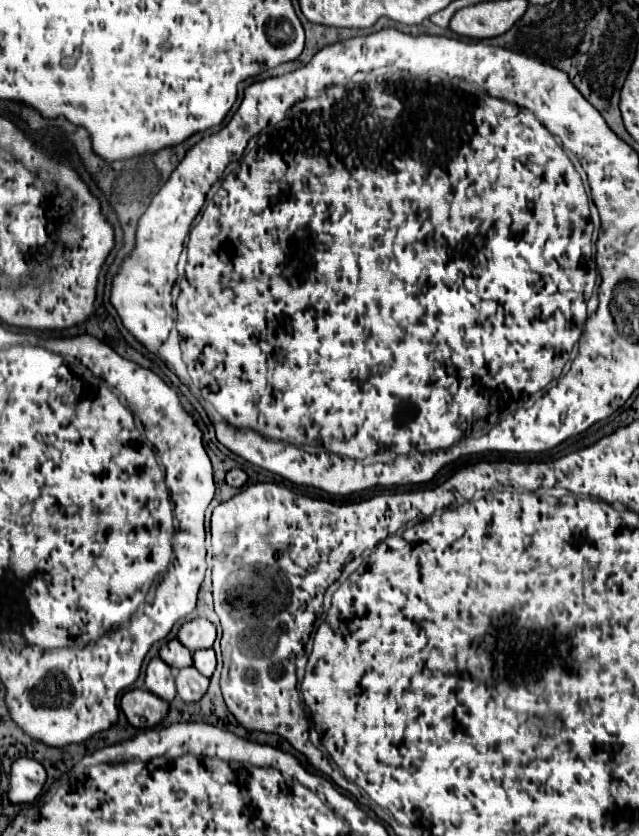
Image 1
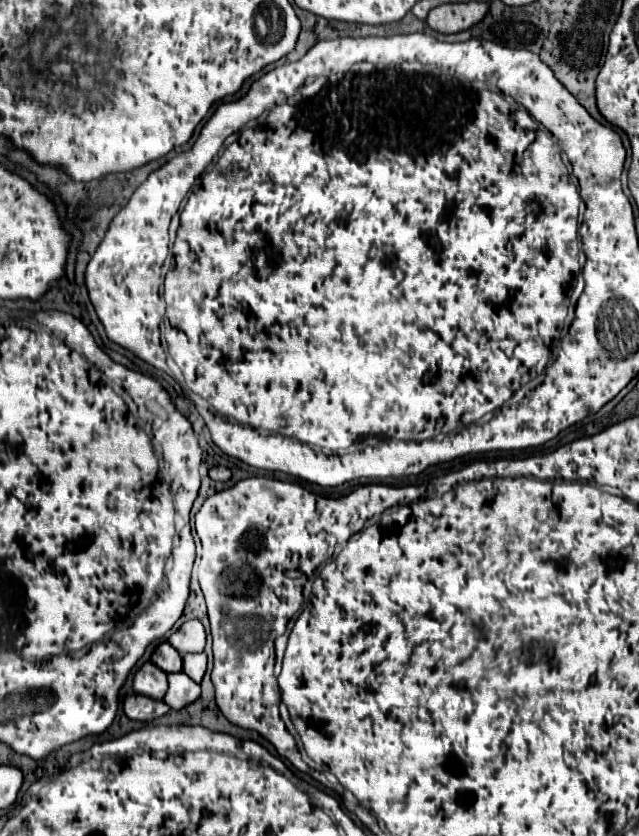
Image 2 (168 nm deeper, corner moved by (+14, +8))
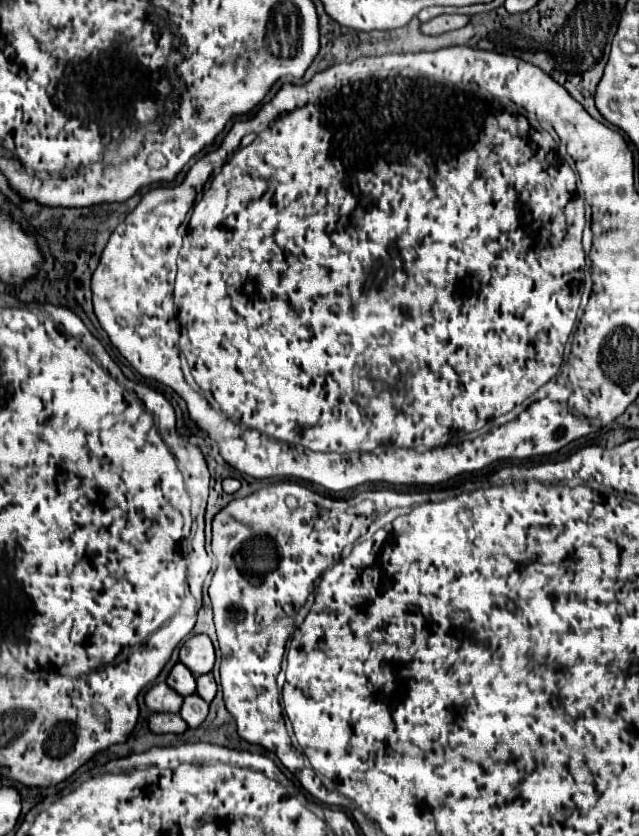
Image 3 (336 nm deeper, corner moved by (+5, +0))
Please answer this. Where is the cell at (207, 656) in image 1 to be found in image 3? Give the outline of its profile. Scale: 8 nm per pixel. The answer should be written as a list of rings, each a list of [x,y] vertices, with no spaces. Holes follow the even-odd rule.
[[[211,672],[197,678],[197,694],[205,702],[211,702],[215,698],[215,692],[217,692],[217,686],[215,686],[215,680],[213,680],[213,674]]]

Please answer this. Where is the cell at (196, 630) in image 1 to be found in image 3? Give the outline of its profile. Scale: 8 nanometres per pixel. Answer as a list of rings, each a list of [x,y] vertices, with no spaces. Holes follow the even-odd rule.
[[[205,634],[191,636],[179,650],[179,660],[191,670],[191,674],[197,678],[201,674],[207,674],[213,670],[215,662],[215,648]]]

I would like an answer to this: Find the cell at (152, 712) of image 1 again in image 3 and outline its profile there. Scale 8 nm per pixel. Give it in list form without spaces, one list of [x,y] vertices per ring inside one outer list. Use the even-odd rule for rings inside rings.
[[[151,714],[147,718],[149,730],[155,734],[169,734],[169,732],[185,732],[187,724],[179,714]]]

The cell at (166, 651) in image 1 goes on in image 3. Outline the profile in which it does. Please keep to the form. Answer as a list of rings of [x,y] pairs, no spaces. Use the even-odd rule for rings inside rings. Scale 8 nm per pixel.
[[[177,662],[167,678],[167,684],[179,692],[181,696],[187,696],[187,694],[193,694],[195,692],[195,678],[191,676],[191,672],[187,670],[187,666],[183,666],[181,662]]]

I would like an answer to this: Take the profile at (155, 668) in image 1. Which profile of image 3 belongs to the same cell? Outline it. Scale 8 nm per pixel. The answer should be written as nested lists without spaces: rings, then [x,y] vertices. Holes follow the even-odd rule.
[[[165,682],[161,684],[153,684],[147,694],[145,694],[145,704],[151,712],[179,712],[181,704],[183,704],[183,696],[175,694],[173,690],[169,690],[169,686]]]

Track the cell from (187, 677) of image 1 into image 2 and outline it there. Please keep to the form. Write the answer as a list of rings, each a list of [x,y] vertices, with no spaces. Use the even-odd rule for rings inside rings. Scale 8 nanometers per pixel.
[[[184,672],[178,674],[168,674],[168,692],[164,702],[172,708],[172,710],[182,710],[184,706],[192,704],[198,696],[200,696],[200,686],[190,680]]]

